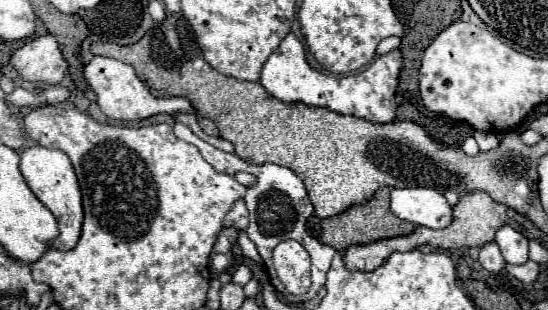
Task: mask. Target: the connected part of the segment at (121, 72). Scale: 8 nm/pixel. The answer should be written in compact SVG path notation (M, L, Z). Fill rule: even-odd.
M95 55L85 67L83 67L83 77L87 85L95 91L97 95L97 105L101 111L111 117L111 119L123 119L123 121L139 121L147 119L157 113L177 113L177 111L189 111L195 113L191 103L183 97L167 97L167 99L157 99L149 93L145 83L135 75L133 67L127 63L121 63L117 59L109 57L99 57Z

